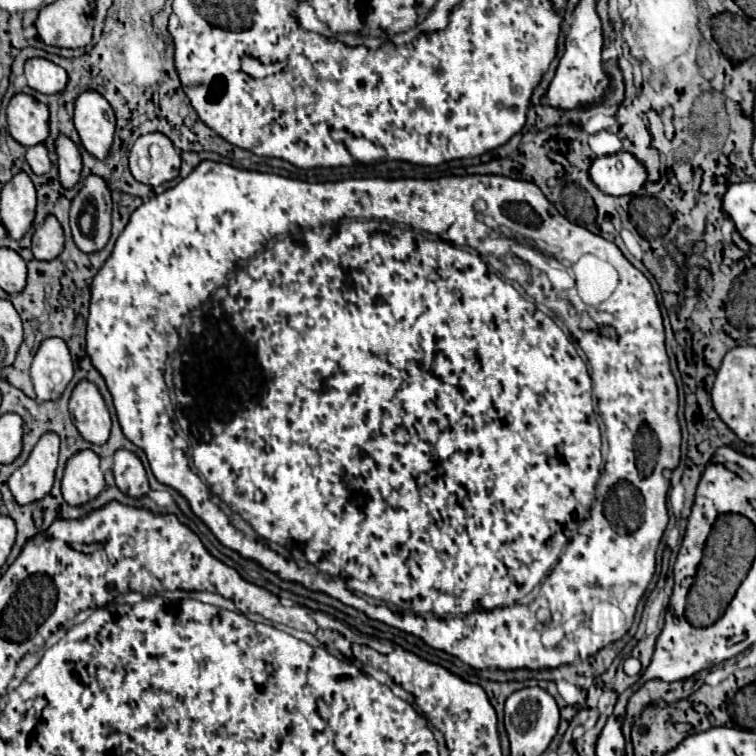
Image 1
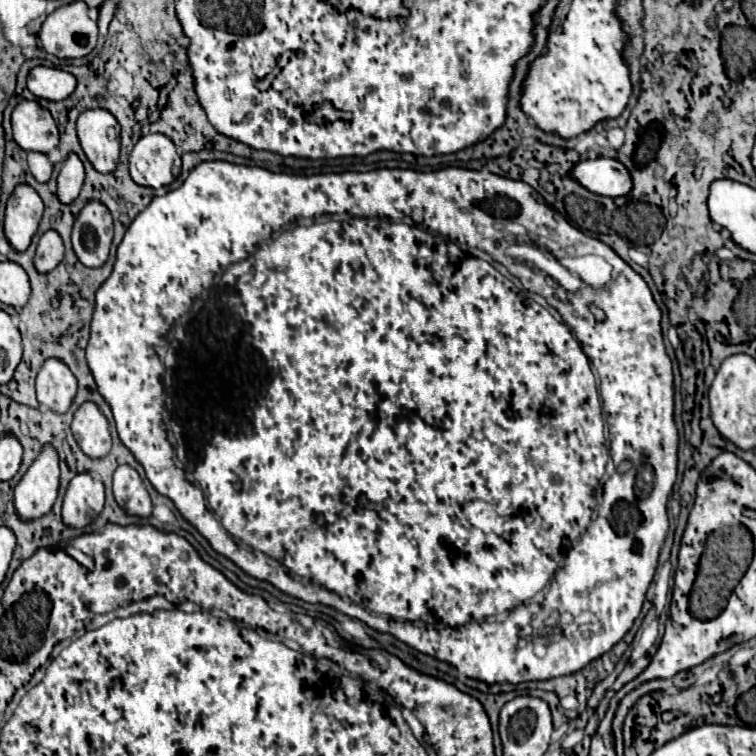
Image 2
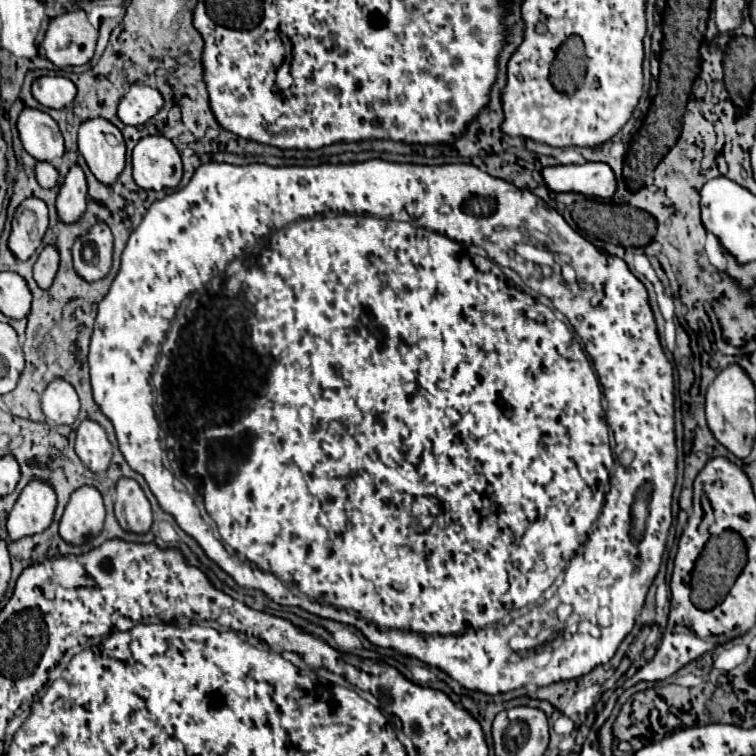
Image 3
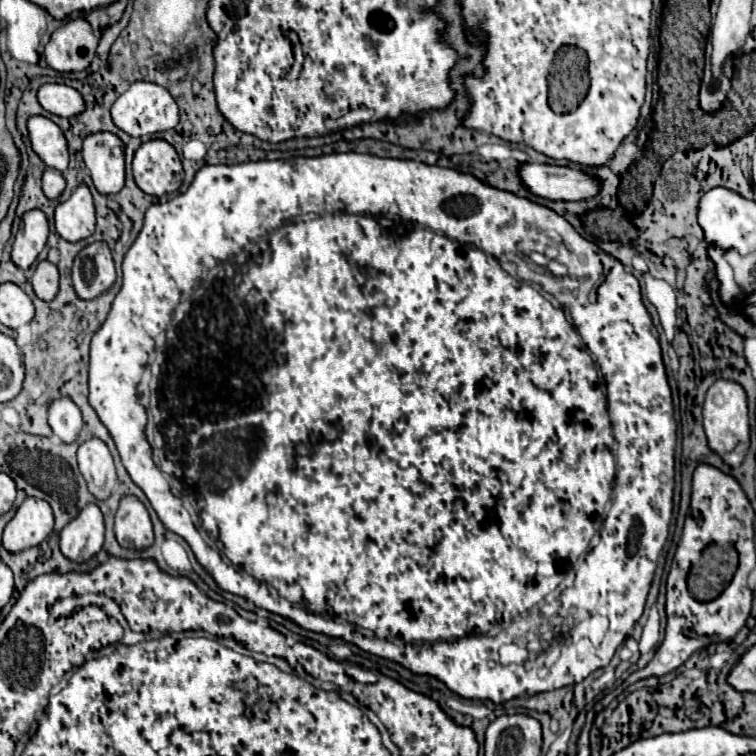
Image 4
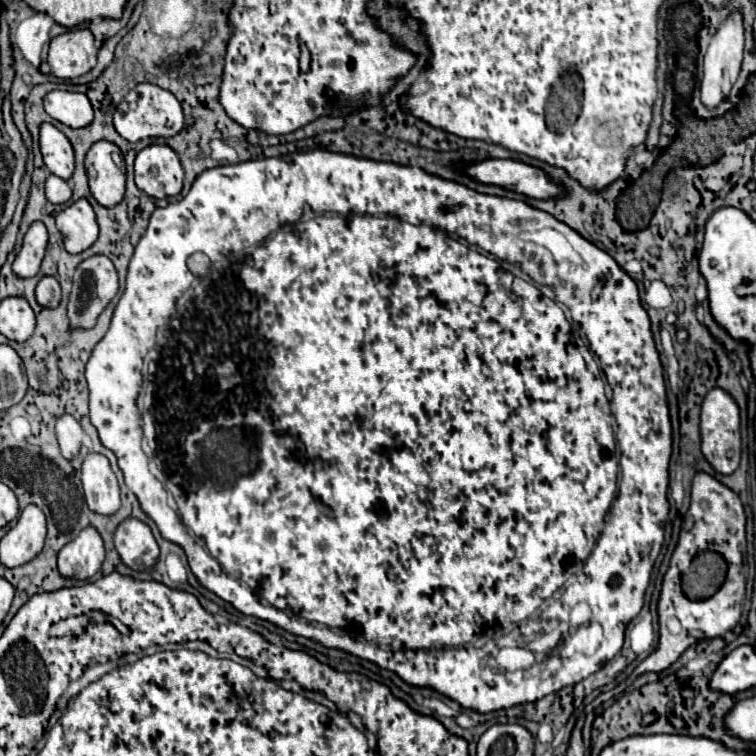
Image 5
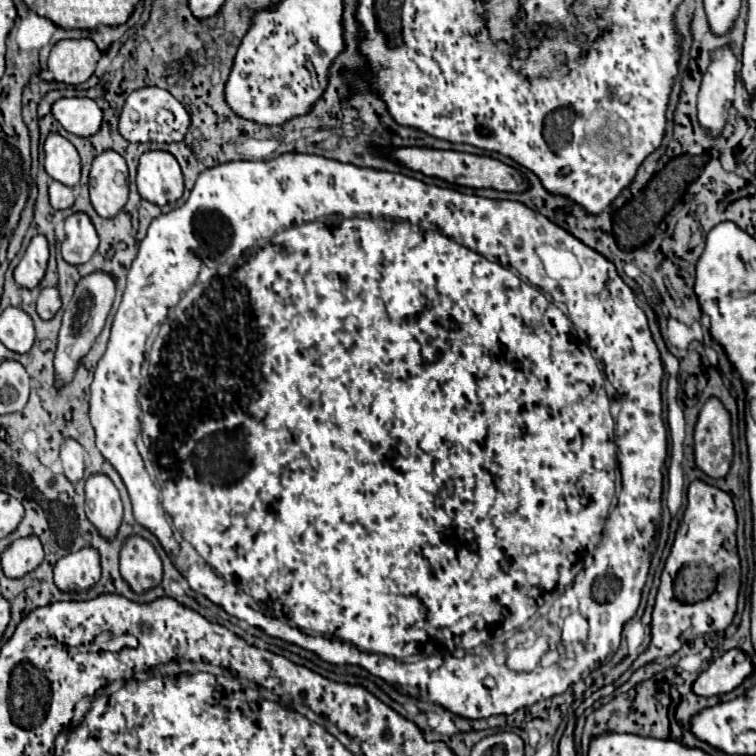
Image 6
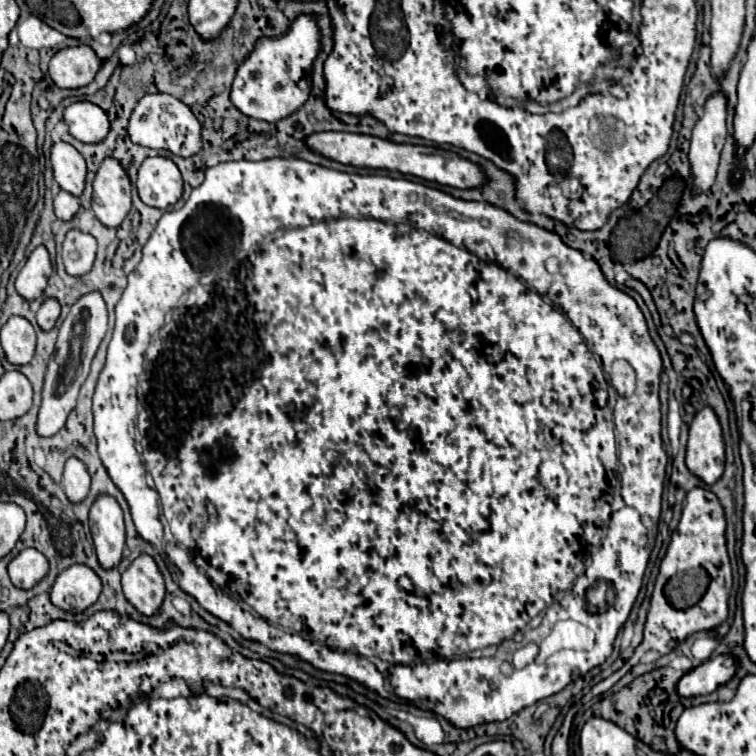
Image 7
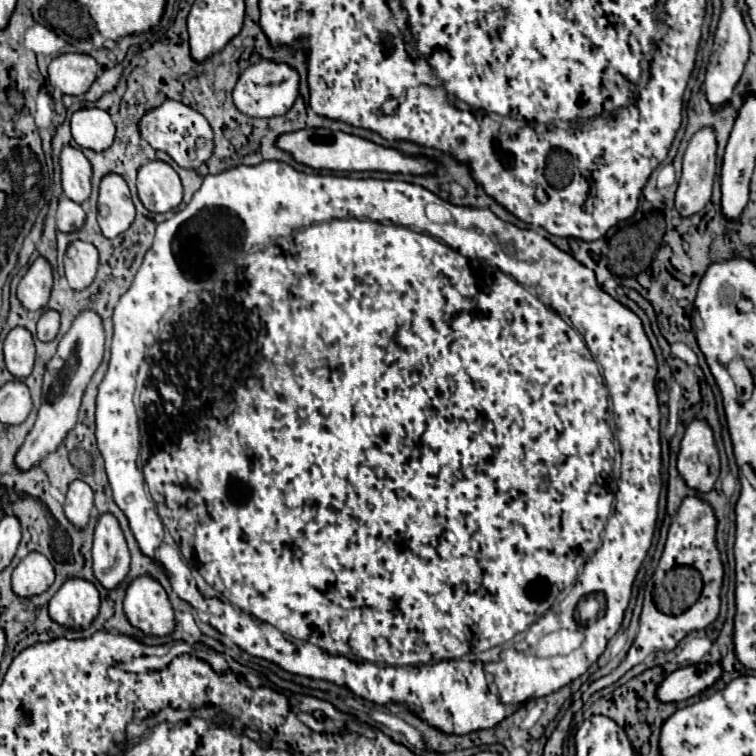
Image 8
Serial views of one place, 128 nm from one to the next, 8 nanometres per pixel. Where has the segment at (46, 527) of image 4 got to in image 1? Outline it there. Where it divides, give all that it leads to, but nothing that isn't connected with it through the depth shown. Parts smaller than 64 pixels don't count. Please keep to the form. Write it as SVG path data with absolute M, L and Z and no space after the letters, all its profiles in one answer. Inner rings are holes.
M48 432L34 446L30 458L8 480L10 492L20 506L42 500L50 494L58 466L58 436Z

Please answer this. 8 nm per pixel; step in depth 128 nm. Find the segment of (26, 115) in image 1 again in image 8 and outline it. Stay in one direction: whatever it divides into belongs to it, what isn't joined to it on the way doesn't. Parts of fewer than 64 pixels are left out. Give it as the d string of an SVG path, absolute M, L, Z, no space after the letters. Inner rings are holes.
M66 146L60 156L60 166L64 196L76 204L86 202L92 188L92 164L88 164L88 158L82 154L82 150Z

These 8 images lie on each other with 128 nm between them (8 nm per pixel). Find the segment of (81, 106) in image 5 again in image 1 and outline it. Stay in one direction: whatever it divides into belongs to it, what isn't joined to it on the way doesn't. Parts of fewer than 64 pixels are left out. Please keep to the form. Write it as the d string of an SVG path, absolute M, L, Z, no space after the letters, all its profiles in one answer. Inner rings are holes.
M42 58L28 60L24 74L26 74L28 86L36 92L42 92L42 94L58 94L68 84L66 70L56 66L50 60L42 60Z

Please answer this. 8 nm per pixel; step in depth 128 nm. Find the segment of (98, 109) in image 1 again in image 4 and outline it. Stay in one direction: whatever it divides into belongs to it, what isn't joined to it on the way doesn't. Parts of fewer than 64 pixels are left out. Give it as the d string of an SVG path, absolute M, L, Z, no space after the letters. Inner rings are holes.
M110 132L84 138L82 158L100 194L118 194L124 188L124 144Z

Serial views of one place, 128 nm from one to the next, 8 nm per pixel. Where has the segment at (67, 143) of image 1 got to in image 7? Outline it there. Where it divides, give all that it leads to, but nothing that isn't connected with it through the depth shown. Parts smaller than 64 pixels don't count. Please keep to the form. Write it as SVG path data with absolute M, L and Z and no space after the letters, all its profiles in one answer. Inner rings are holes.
M70 230L62 246L62 258L70 276L88 274L96 258L96 240L80 230Z

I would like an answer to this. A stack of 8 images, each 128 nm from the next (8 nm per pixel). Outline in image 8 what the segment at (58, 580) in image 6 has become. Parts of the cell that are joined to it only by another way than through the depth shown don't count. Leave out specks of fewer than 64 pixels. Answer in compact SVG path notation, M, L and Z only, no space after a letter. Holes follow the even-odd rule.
M68 580L48 604L48 614L64 628L84 630L98 616L100 596L94 584L86 580Z

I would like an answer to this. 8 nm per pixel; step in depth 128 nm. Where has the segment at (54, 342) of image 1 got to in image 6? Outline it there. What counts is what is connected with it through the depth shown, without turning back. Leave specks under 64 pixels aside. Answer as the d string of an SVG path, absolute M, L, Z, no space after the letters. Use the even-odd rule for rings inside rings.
M66 440L64 442L62 452L60 452L60 460L62 460L64 476L70 482L78 482L78 480L84 478L84 468L86 468L84 448L76 440Z

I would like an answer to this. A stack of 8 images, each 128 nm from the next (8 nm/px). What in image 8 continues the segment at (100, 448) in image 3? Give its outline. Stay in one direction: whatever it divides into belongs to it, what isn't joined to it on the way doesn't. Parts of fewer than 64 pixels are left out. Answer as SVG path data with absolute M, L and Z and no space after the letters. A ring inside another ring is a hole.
M112 514L98 518L94 530L94 576L106 590L116 590L130 570L130 552L120 530L118 520Z

